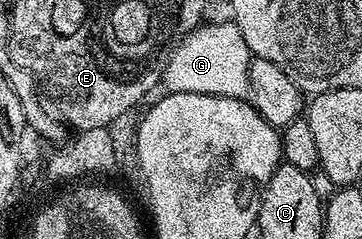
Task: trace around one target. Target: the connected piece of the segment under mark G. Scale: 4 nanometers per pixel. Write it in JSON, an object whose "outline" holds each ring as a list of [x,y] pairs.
{"outline":[[[229,19],[218,25],[205,23],[188,33],[169,56],[163,86],[166,94],[191,92],[243,101],[248,98],[251,87],[250,60],[247,39],[243,39],[236,23]]]}

